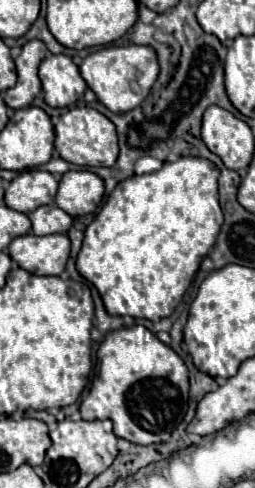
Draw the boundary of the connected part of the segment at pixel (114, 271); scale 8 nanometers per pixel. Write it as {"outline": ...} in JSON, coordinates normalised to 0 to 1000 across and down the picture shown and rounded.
{"outline":[[[737,320],[690,332],[643,332],[635,348],[518,361],[447,385],[384,443],[337,467],[329,500],[298,529],[306,557],[384,590],[424,643],[635,656],[682,639],[753,566],[776,557],[784,537],[831,512],[871,463],[855,361],[863,348],[824,328]]]}

